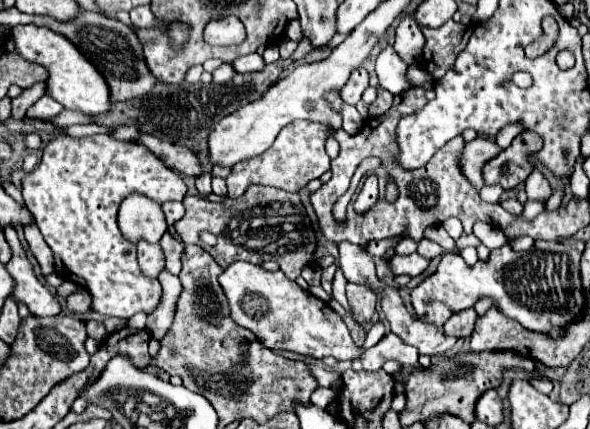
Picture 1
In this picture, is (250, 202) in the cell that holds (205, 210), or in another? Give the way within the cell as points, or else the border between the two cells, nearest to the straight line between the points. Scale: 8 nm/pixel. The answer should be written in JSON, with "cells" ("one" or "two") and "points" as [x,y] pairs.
{"cells":"one","points":[[228,211]]}

